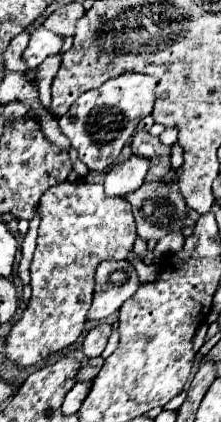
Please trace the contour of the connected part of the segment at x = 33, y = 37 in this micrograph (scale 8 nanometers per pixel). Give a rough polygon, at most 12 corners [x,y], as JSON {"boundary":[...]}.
{"boundary":[[40,27],[30,33],[22,59],[36,69],[60,53],[62,37]]}

